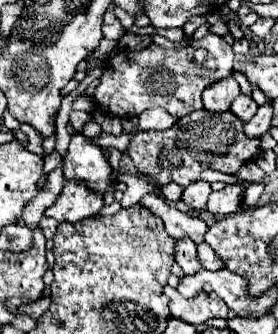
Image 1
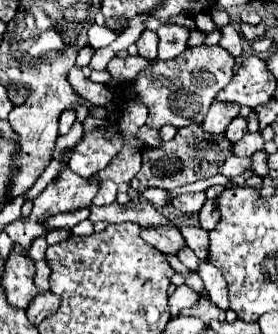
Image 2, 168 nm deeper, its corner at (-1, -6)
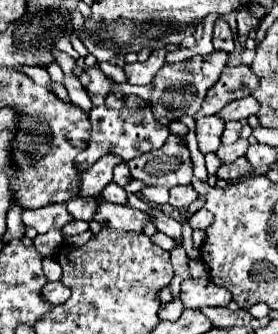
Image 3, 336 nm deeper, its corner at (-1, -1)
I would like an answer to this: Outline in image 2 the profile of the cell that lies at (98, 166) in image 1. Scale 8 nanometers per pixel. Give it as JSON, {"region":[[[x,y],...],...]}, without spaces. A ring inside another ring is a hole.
{"region":[[[103,181],[99,183],[99,195],[95,197],[93,205],[109,205],[115,201],[115,197],[117,197],[117,185],[111,181]]]}

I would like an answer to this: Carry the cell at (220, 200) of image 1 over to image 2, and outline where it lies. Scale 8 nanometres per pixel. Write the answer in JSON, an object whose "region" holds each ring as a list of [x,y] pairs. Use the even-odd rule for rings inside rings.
{"region":[[[207,199],[203,209],[199,211],[199,223],[205,231],[211,231],[219,221],[219,211],[215,207],[215,199]]]}

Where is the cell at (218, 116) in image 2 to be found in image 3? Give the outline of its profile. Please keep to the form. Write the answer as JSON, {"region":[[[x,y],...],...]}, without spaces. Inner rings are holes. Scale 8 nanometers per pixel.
{"region":[[[207,116],[207,118],[201,118],[197,122],[197,128],[195,128],[195,134],[197,134],[197,144],[199,144],[199,150],[203,154],[209,154],[209,152],[215,152],[221,144],[221,134],[223,134],[223,128],[225,128],[225,122],[217,116]]]}

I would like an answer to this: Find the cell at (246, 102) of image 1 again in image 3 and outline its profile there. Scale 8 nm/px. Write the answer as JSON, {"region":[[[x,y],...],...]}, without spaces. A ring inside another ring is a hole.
{"region":[[[227,122],[227,124],[225,124],[225,130],[223,130],[223,134],[221,134],[221,142],[223,142],[223,144],[233,144],[233,142],[237,142],[239,132],[241,132],[241,124],[239,124],[239,122]]]}

